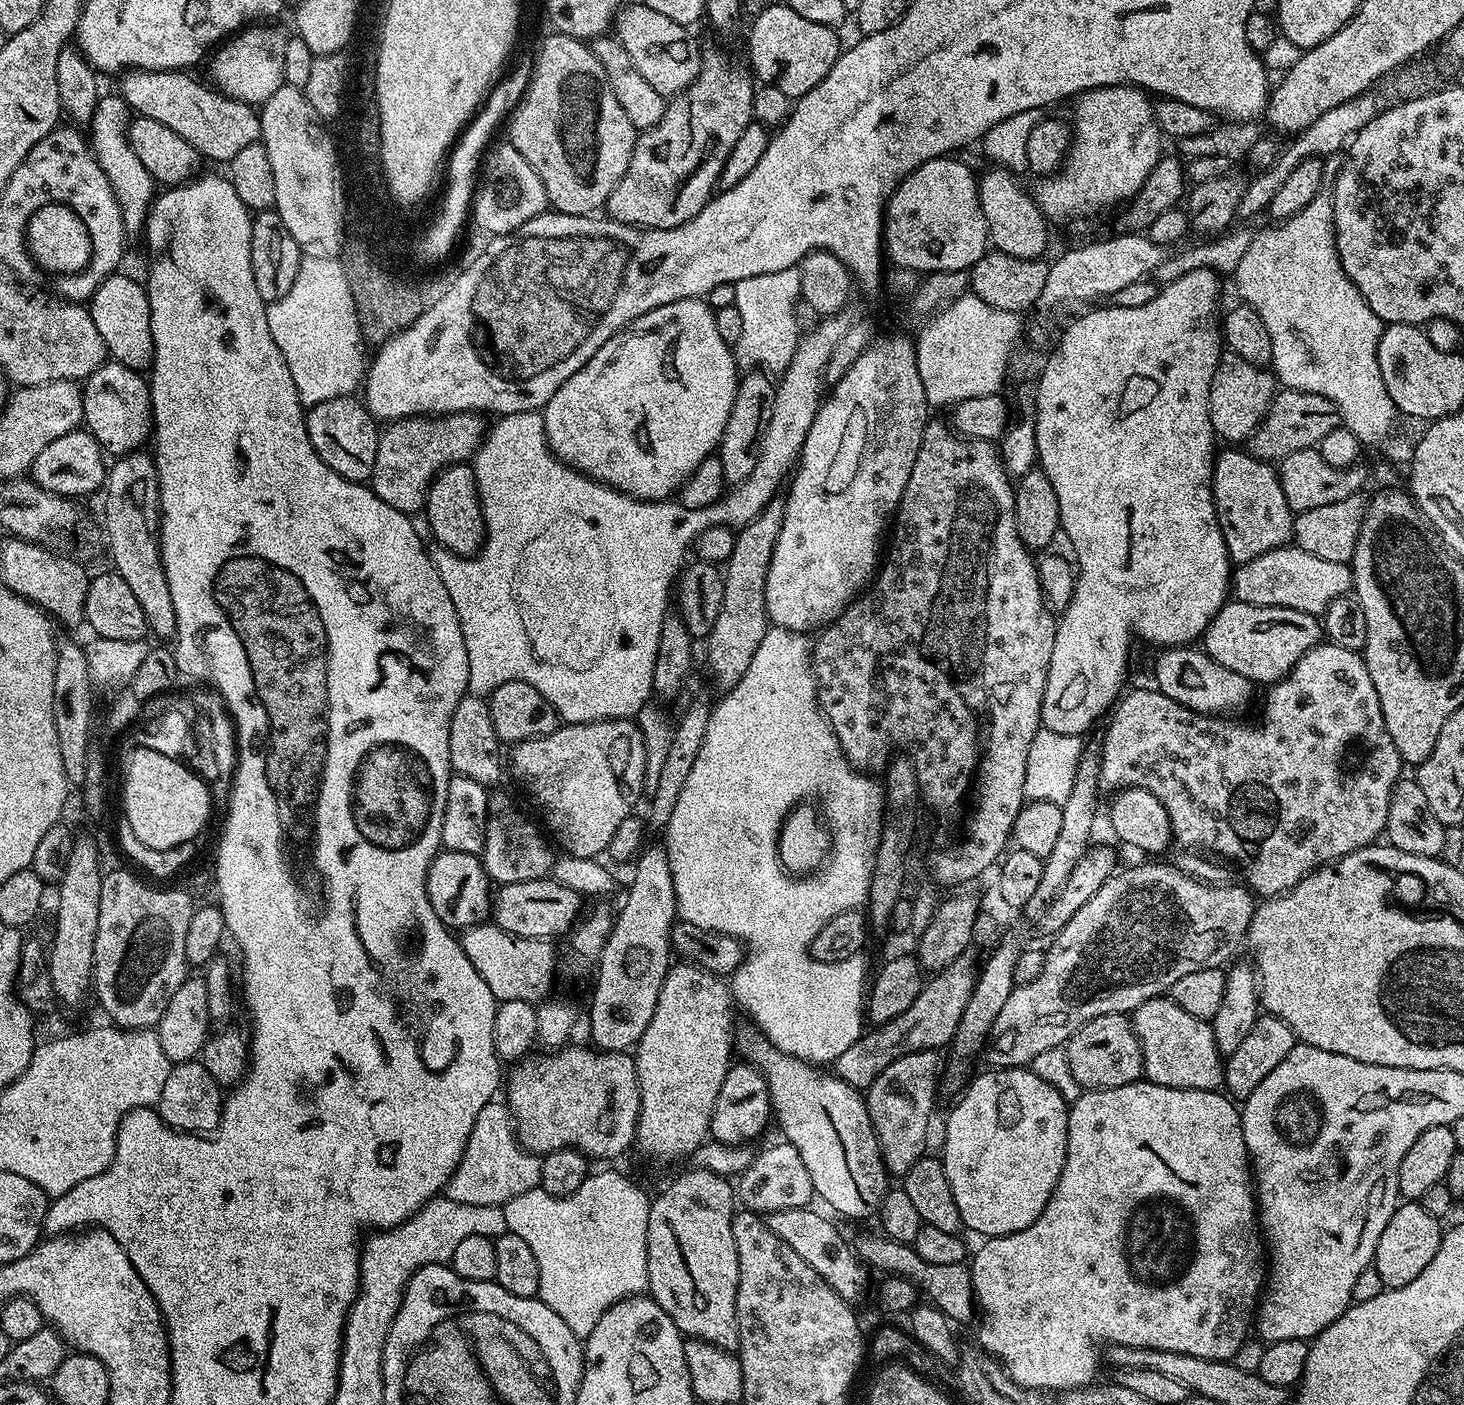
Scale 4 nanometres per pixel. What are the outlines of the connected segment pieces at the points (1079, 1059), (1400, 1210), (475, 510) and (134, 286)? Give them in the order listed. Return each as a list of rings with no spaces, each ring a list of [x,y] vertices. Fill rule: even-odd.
[[[1125,1013],[1102,1014],[1098,1018],[1090,1018],[1079,1030],[1077,1030],[1066,1045],[1070,1071],[1074,1078],[1078,1078],[1081,1089],[1091,1090],[1094,1088],[1117,1088],[1127,1084],[1135,1084],[1144,1076],[1144,1051],[1136,1033],[1132,1030],[1132,1021]]]
[[[1404,1202],[1397,1207],[1390,1222],[1386,1222],[1386,1230],[1382,1230],[1382,1238],[1378,1238],[1374,1261],[1374,1267],[1378,1270],[1385,1288],[1406,1286],[1430,1266],[1430,1258],[1438,1254],[1442,1235],[1440,1224],[1441,1221],[1426,1214],[1426,1210],[1418,1202]]]
[[[471,463],[451,464],[437,473],[428,488],[427,512],[428,524],[439,547],[448,548],[460,556],[474,556],[480,551],[480,545],[484,543],[484,515]]]
[[[107,276],[97,287],[90,301],[90,311],[102,342],[108,346],[108,355],[115,363],[143,373],[151,369],[154,358],[154,334],[150,334],[150,302],[143,283],[128,276]]]

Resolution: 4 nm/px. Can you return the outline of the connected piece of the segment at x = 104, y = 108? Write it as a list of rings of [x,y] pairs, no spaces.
[[[119,94],[101,95],[90,125],[90,147],[120,203],[125,233],[132,234],[139,233],[143,229],[144,221],[148,219],[148,210],[154,199],[154,181],[150,170],[146,170],[146,166],[142,166],[142,161],[134,155],[134,150],[130,150],[127,134],[129,123],[128,103]]]

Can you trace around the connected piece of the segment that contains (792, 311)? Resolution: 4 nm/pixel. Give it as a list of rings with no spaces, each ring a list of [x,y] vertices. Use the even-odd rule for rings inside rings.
[[[787,268],[774,274],[755,275],[736,281],[734,305],[741,315],[742,331],[740,339],[734,345],[734,355],[741,367],[763,368],[769,373],[779,374],[789,365],[802,335],[802,329],[796,320],[796,304],[800,297],[800,274],[796,268]]]

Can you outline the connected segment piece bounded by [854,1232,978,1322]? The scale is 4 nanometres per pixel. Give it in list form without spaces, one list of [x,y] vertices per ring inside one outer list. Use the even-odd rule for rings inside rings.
[[[872,1232],[862,1233],[856,1244],[854,1240],[854,1251],[869,1269],[881,1268],[884,1274],[899,1276],[911,1282],[917,1289],[924,1288],[925,1294],[928,1295],[925,1297],[953,1321],[968,1320],[972,1315],[977,1315],[976,1293],[972,1290],[972,1274],[967,1263],[934,1266],[918,1258],[915,1247],[892,1240],[885,1234],[875,1236]]]

